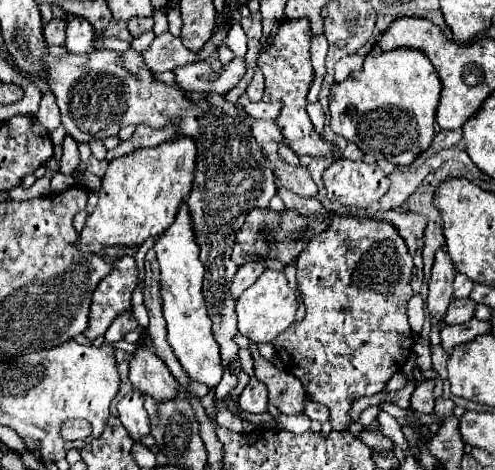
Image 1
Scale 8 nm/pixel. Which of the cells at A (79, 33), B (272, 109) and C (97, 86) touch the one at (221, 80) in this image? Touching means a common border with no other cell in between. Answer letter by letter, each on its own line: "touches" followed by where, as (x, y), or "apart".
A: apart
B: apart
C: touches (181, 89)

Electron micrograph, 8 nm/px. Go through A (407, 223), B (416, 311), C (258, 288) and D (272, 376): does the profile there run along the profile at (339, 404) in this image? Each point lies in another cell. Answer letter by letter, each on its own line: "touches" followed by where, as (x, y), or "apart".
A: touches (406, 246)
B: touches (407, 315)
C: touches (282, 331)
D: touches (297, 379)

